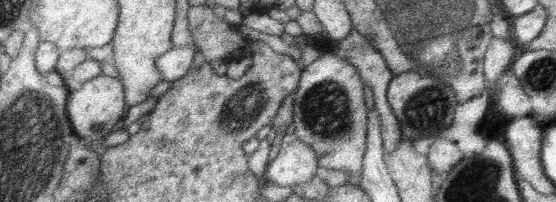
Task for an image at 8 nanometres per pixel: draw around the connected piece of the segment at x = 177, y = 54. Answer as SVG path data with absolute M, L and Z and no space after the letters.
M187 45L187 47L173 47L171 51L167 51L165 55L157 57L155 65L157 71L161 71L161 79L163 81L177 81L181 77L187 75L187 71L193 65L193 57L195 57L195 45Z

